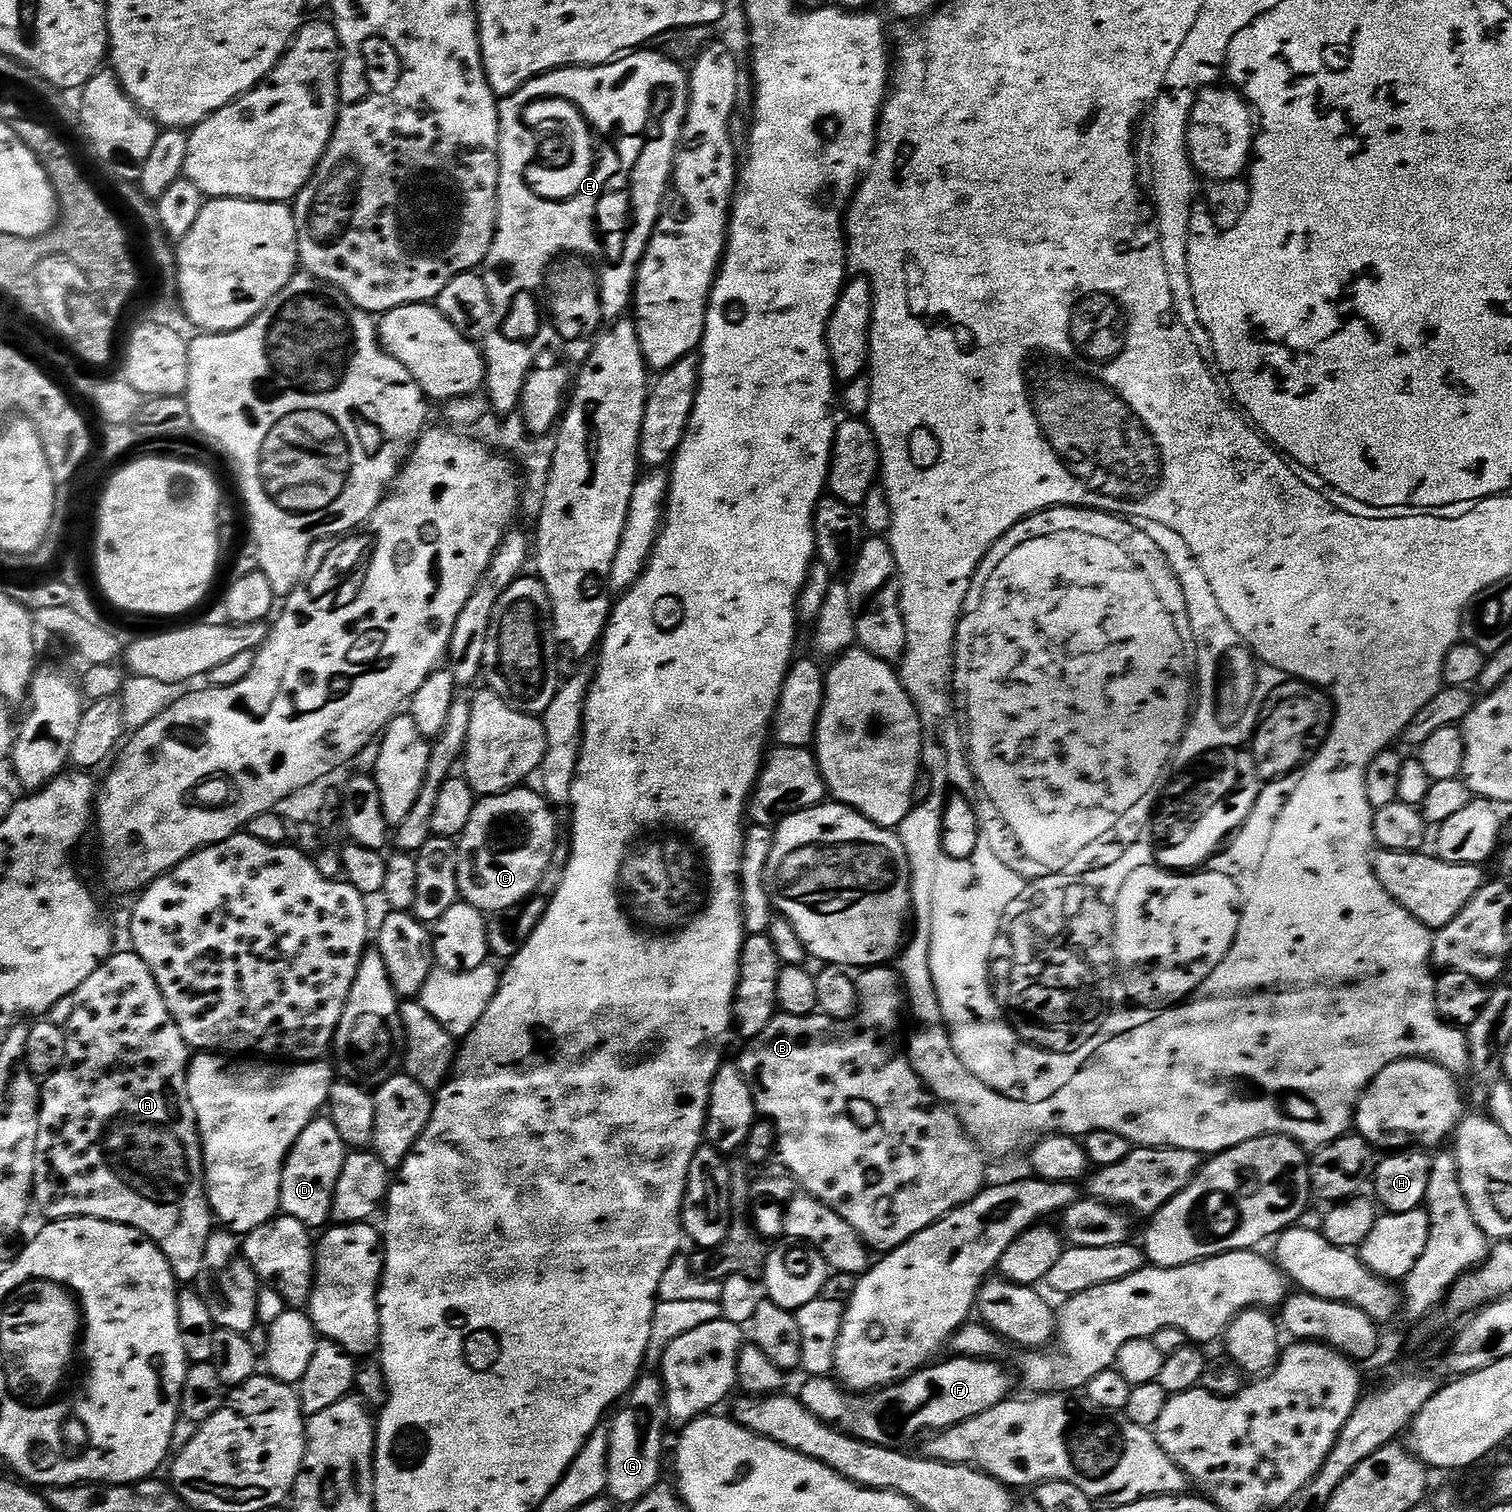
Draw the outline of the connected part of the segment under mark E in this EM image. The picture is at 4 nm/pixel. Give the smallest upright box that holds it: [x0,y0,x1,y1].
[482,50,688,414]

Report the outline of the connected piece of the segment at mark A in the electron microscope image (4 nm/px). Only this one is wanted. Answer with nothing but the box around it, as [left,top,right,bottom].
[32,950,214,1286]

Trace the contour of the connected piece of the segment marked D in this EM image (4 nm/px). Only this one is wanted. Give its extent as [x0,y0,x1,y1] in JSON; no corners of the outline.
[280,1120,349,1230]

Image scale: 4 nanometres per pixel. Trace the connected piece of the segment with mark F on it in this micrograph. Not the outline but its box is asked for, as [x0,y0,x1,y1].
[802,1354,1013,1450]

